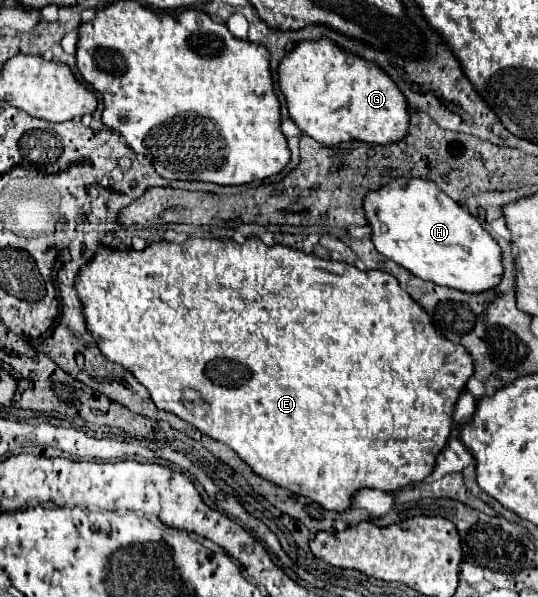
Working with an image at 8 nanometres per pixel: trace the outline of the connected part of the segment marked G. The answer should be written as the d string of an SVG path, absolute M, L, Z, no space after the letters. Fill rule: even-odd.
M330 39L296 45L282 59L278 75L292 121L322 145L334 147L346 141L386 145L408 133L408 103L396 83L378 65L342 51Z

